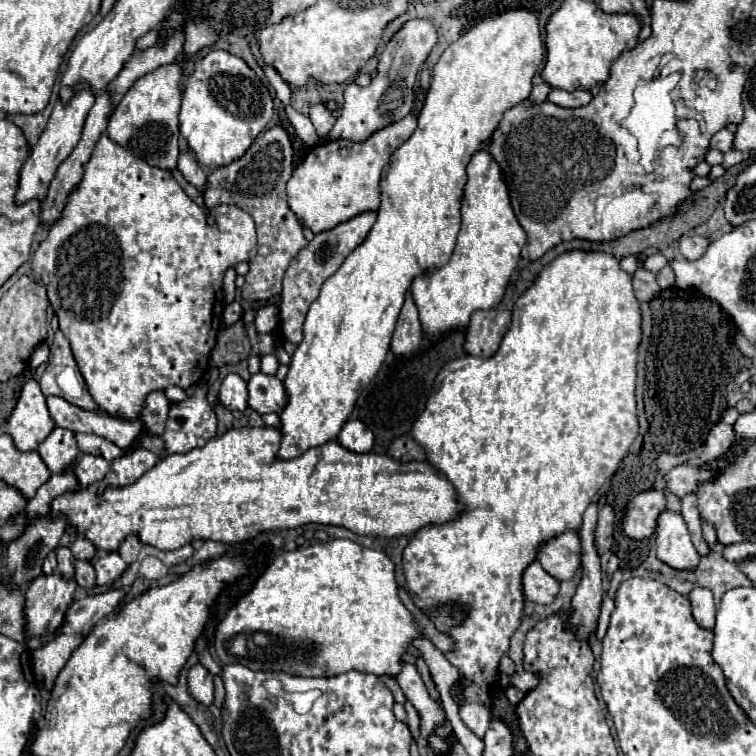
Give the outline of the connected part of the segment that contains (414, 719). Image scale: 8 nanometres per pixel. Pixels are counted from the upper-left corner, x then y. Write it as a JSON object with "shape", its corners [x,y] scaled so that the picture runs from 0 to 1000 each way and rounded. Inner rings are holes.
{"shape":[[[538,926],[534,931],[534,935],[538,942],[537,956],[542,964],[544,972],[549,980],[553,980],[556,975],[556,951],[552,944],[552,940],[546,933]]]}

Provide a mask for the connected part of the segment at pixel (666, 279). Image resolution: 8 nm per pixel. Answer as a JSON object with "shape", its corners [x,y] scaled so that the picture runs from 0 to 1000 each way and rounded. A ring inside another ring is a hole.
{"shape":[[[878,352],[878,354],[868,362],[868,370],[870,370],[873,381],[886,381],[886,378],[892,378],[892,373],[894,373],[892,357],[889,357],[886,352]]]}

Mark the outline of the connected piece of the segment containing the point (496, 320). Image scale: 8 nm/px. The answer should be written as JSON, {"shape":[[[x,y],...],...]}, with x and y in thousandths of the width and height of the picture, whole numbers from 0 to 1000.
{"shape":[[[630,410],[619,431],[614,463],[635,474],[653,471],[675,431],[675,421],[675,410]]]}

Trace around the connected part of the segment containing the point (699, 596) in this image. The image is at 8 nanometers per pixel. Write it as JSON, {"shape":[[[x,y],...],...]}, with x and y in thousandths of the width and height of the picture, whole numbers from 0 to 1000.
{"shape":[[[915,778],[910,786],[913,802],[918,820],[929,831],[944,831],[944,815],[947,815],[947,802],[942,794],[942,783],[937,778]]]}

